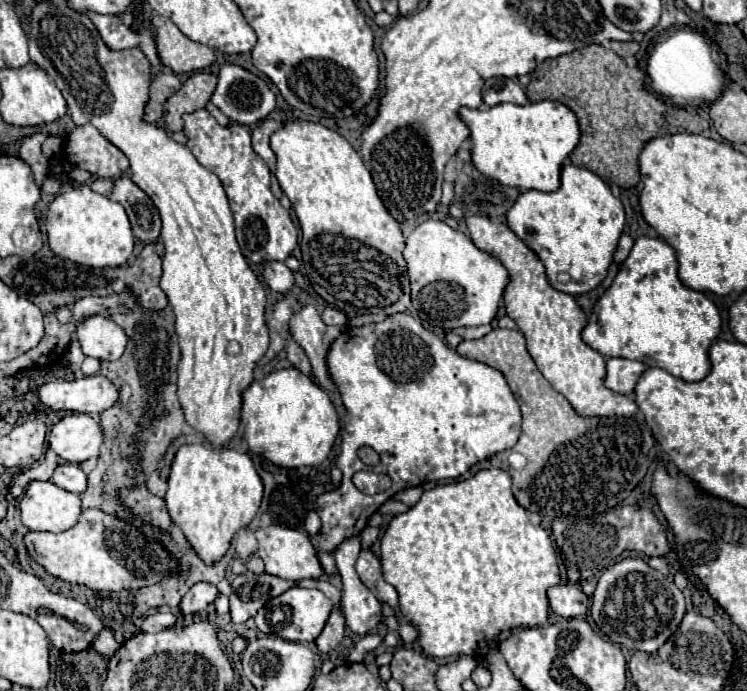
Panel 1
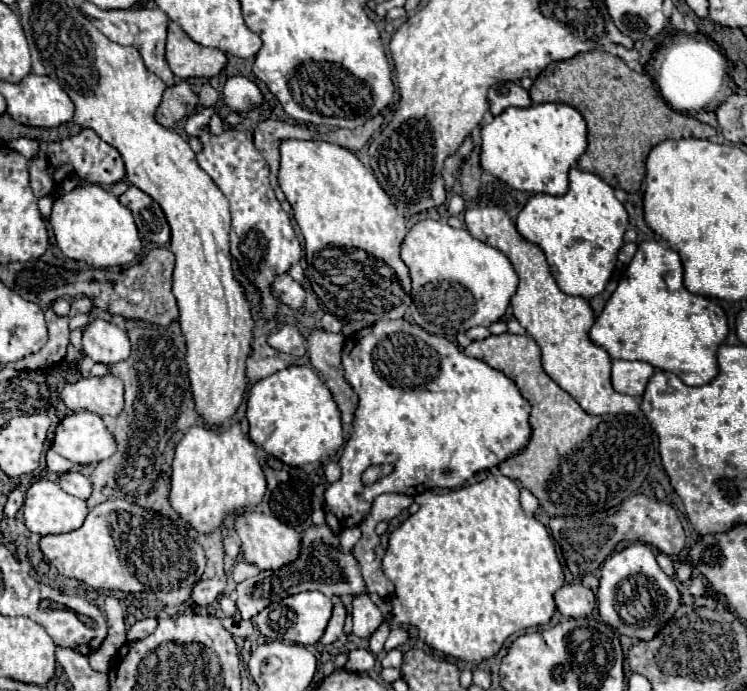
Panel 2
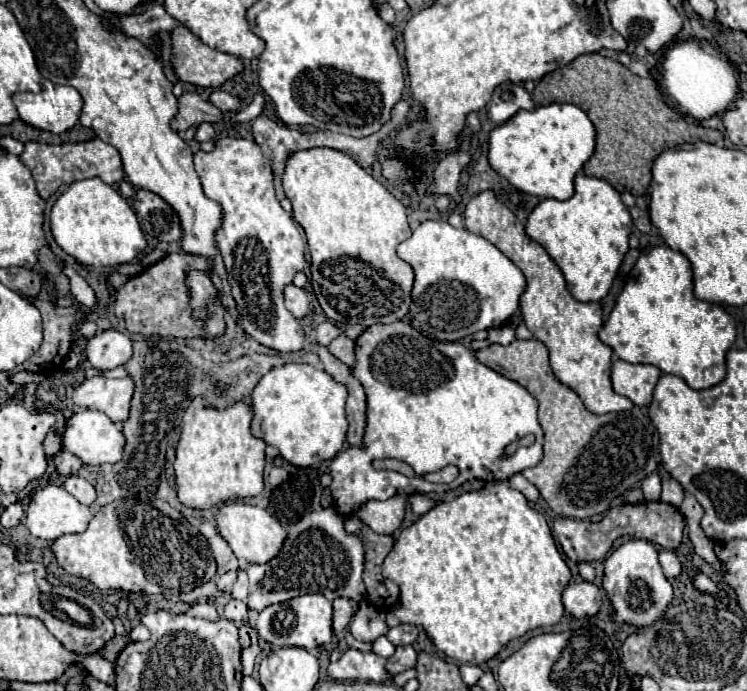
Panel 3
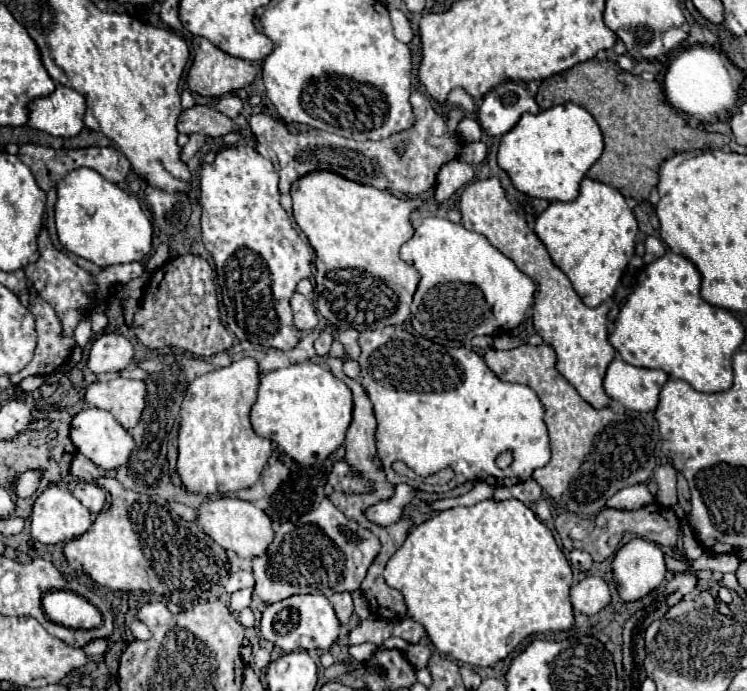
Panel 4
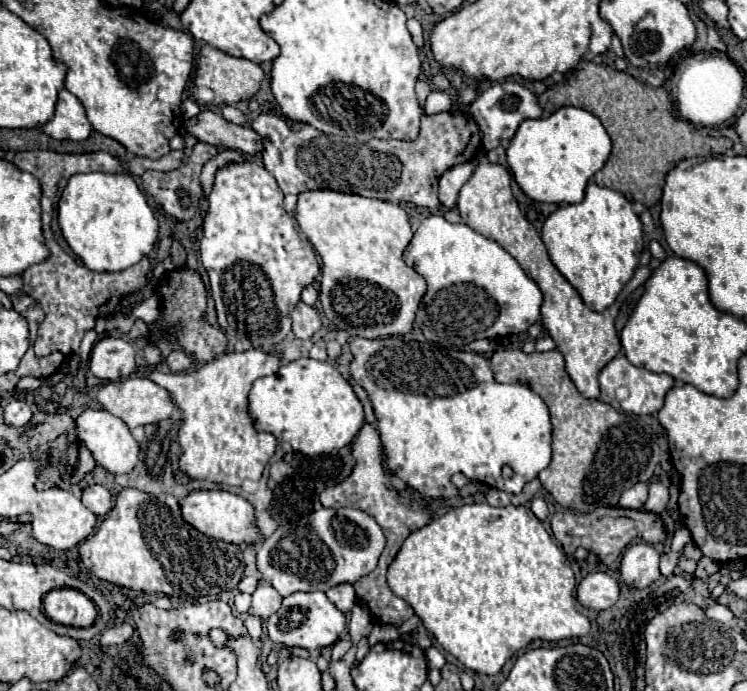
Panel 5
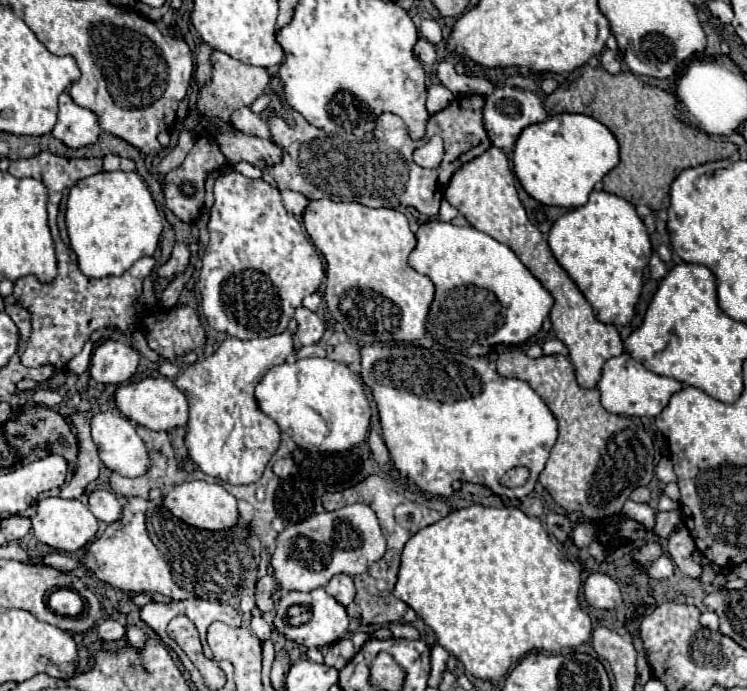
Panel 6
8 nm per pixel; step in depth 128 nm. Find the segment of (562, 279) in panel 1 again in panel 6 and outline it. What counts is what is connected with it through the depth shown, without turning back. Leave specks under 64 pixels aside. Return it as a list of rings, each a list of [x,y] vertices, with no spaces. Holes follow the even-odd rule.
[[[594,190],[586,206],[574,208],[554,222],[548,244],[558,264],[592,304],[594,316],[600,322],[614,326],[628,326],[632,322],[642,292],[644,268],[652,256],[646,226],[632,204],[620,196]]]

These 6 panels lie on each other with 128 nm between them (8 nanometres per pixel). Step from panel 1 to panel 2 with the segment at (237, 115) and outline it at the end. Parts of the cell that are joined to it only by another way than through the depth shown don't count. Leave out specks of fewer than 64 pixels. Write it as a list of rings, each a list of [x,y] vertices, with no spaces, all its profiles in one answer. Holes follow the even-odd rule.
[[[234,76],[234,78],[228,78],[224,86],[224,102],[230,110],[248,112],[250,108],[262,104],[262,94],[260,94],[260,88],[248,78]],[[204,108],[202,112],[196,112],[194,116],[190,116],[184,124],[184,130],[188,136],[198,136],[202,132],[202,128],[208,124],[210,116],[214,114],[214,108]]]

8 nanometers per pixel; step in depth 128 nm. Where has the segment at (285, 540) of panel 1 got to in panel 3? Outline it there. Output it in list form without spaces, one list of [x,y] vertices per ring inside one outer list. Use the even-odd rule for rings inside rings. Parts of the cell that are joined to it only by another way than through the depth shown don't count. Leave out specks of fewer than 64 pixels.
[[[232,502],[232,504],[224,504],[218,508],[216,530],[228,542],[228,546],[232,548],[236,558],[250,562],[250,564],[264,564],[268,560],[272,560],[272,556],[276,556],[276,552],[280,550],[280,544],[284,542],[284,536],[286,536],[286,530],[280,526],[280,522],[276,518],[272,518],[266,510],[262,510],[258,506],[242,504],[242,502]]]

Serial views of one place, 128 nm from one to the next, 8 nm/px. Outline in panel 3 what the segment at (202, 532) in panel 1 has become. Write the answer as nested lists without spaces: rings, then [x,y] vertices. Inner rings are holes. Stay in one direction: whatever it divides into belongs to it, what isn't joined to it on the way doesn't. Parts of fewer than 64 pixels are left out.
[[[196,396],[182,418],[182,434],[176,446],[176,490],[178,500],[192,508],[212,508],[230,498],[256,496],[264,488],[264,450],[266,442],[250,434],[252,406],[244,400],[234,402],[226,410],[208,404],[204,396]]]

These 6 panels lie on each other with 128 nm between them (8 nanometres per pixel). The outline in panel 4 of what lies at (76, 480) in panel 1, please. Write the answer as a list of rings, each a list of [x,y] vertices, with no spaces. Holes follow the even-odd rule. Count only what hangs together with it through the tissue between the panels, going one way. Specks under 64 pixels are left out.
[[[78,482],[72,492],[76,494],[76,498],[92,514],[100,514],[102,512],[102,508],[106,504],[106,492],[104,492],[104,488],[100,488],[98,484],[92,484],[92,482]]]

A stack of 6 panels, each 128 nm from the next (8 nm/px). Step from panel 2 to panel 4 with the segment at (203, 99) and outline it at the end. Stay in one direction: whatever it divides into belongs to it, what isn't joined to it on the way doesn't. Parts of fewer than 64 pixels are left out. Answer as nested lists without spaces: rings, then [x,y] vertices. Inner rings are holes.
[[[228,94],[228,96],[222,96],[222,98],[218,100],[218,104],[216,104],[216,110],[220,110],[222,114],[226,114],[228,118],[236,118],[236,116],[240,114],[242,106],[244,106],[244,102],[242,102],[238,96],[232,96],[232,94]]]

